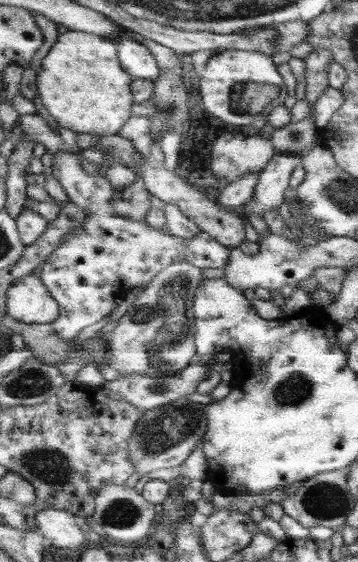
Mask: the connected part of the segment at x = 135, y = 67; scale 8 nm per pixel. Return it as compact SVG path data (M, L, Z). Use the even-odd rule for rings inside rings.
M123 36L120 39L119 57L123 69L134 79L151 79L159 77L159 65L141 38L133 39Z

